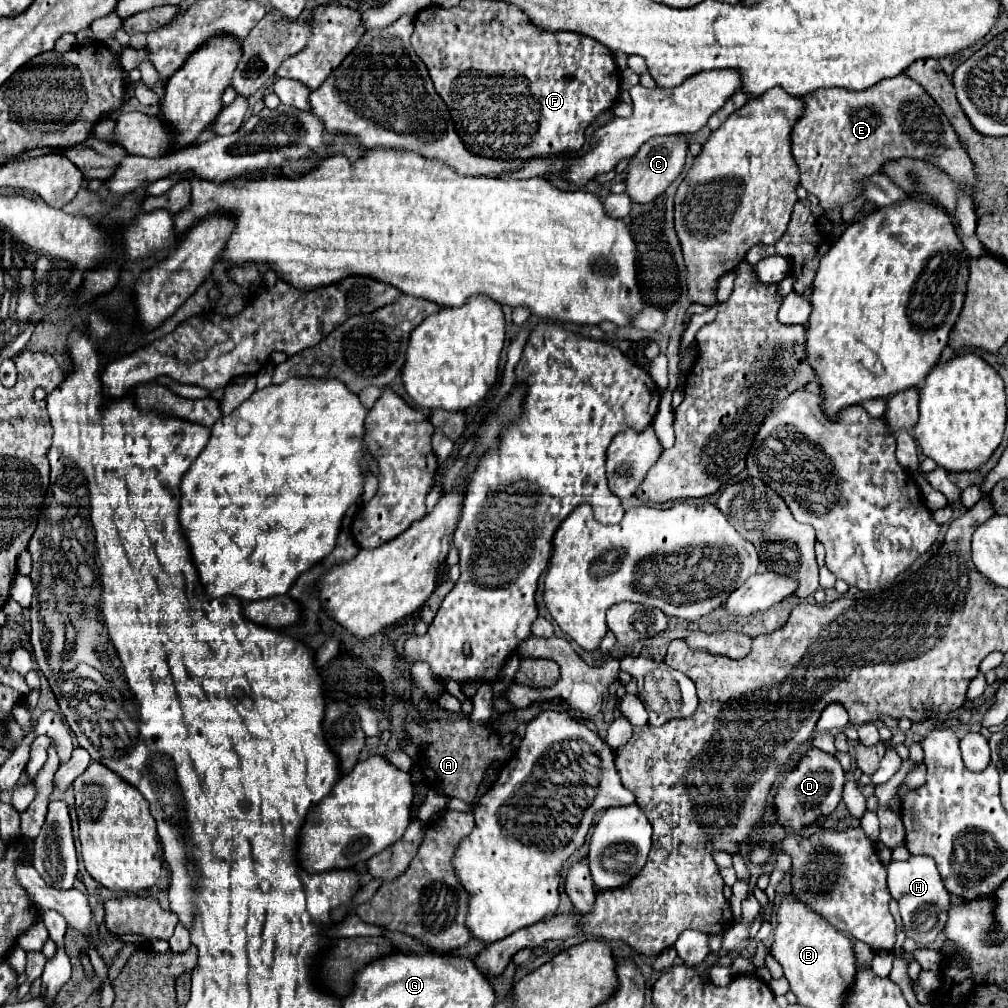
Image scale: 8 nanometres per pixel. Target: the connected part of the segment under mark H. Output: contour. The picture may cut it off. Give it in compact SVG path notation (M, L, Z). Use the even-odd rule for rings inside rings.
M910 857L908 861L892 861L888 865L888 889L890 895L898 901L900 905L900 915L906 925L906 935L914 939L918 945L930 945L938 933L944 929L948 909L950 909L950 893L946 891L942 877L936 869L936 863L930 857ZM928 909L930 917L936 919L934 927L916 927L916 913Z

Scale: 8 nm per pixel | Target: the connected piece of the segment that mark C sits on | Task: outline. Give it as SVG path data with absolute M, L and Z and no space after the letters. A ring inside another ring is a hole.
M666 135L666 137L652 137L648 143L640 147L634 155L630 169L628 169L628 189L626 193L632 197L634 203L648 203L656 199L666 187L680 177L686 167L686 153L688 153L688 137L686 135Z

